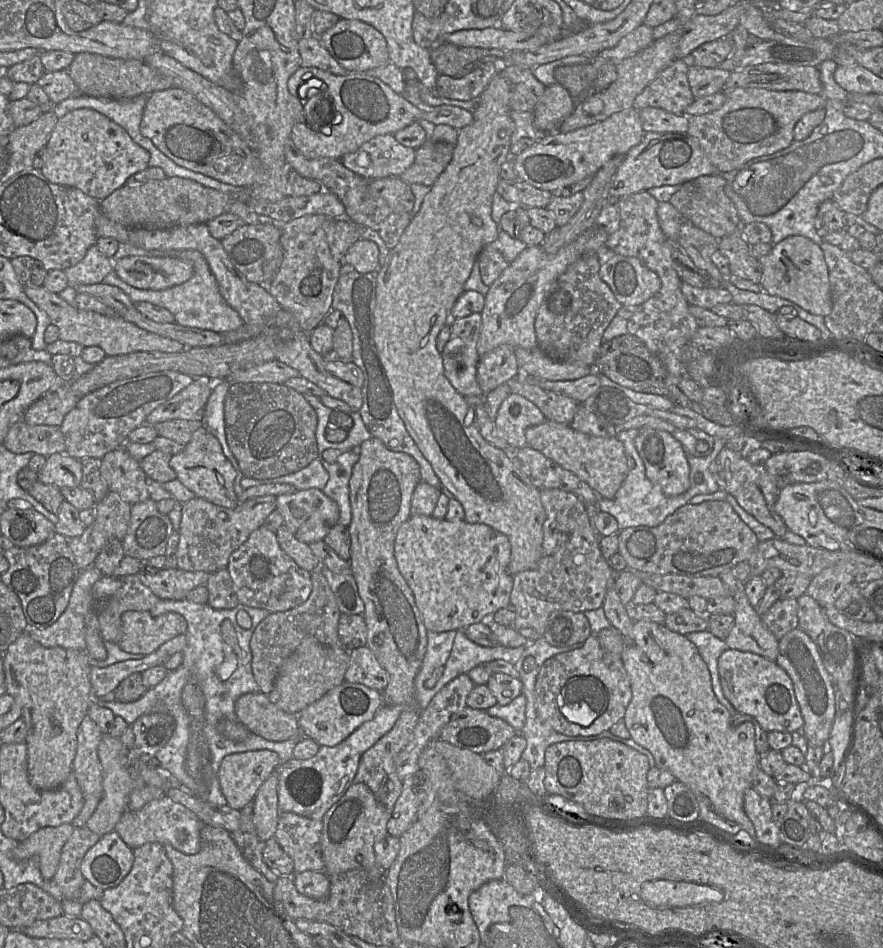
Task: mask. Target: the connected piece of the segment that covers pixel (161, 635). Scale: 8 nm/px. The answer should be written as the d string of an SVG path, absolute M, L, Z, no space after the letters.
M126 611L121 623L122 637L117 645L125 652L142 656L187 631L185 618L176 612L153 616L150 611Z

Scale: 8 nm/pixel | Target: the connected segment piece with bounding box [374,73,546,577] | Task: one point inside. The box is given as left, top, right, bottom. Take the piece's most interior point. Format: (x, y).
(424, 274)

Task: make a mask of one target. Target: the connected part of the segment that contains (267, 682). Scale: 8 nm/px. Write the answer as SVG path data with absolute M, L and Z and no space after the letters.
M321 567L311 572L311 581L312 590L305 602L283 612L269 613L257 625L251 636L252 673L260 692L266 695L273 689L280 666L295 651L304 637L313 636L326 646L344 648L338 635L341 612Z

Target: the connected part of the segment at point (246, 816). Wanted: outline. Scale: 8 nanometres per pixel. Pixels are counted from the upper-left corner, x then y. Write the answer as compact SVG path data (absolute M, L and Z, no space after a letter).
M253 800L240 810L240 826L231 836L246 860L270 882L276 883L281 875L270 869L263 859L265 842L256 832L253 823Z

